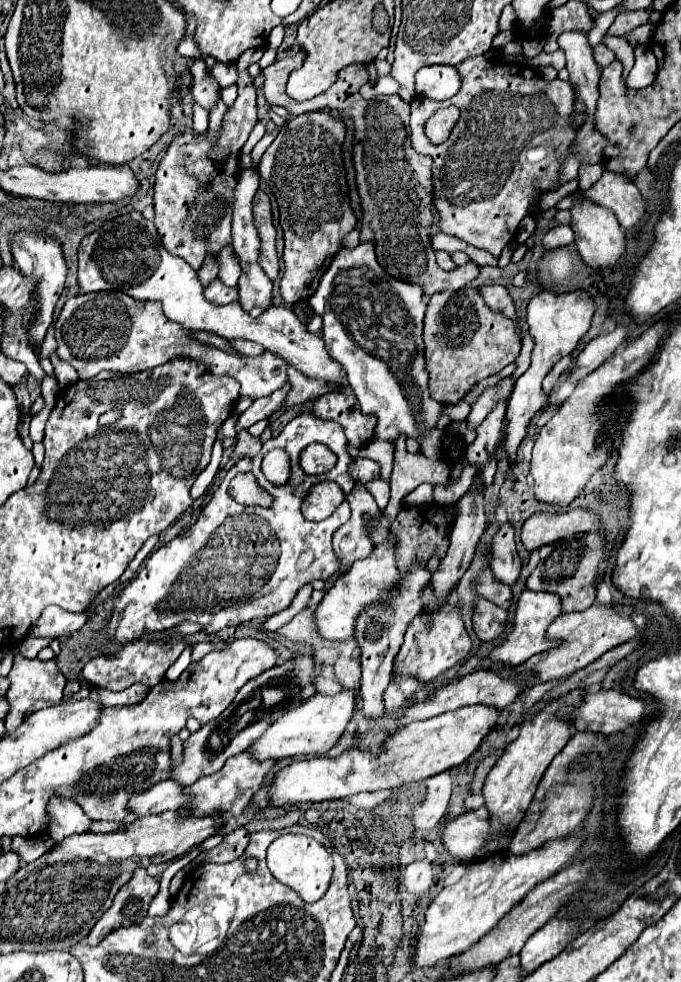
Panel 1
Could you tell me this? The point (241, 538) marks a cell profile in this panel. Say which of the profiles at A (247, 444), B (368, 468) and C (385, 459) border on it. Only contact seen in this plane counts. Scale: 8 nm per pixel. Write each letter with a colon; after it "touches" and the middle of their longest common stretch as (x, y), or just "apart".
A: touches (253, 455)
B: touches (350, 472)
C: touches (348, 452)

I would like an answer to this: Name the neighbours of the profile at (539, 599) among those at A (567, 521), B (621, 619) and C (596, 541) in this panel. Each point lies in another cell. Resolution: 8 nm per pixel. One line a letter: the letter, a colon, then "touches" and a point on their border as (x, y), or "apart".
A: apart
B: touches (548, 640)
C: touches (551, 593)

